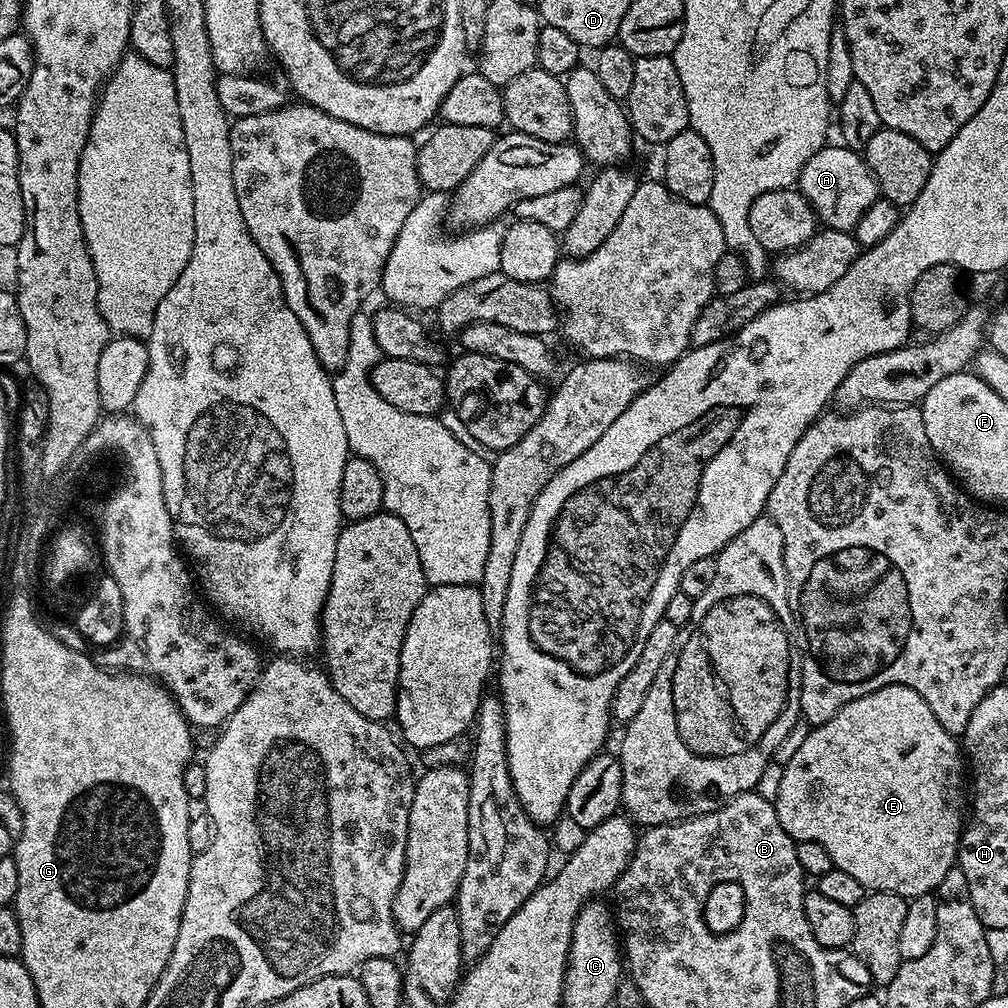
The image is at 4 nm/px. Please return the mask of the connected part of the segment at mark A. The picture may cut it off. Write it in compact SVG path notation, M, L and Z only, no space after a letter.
M825 146L818 150L818 154L814 154L806 166L802 166L798 190L815 210L817 221L824 228L843 232L852 232L862 214L866 214L866 210L870 210L870 206L878 199L876 179L868 169L867 159L857 149L843 146Z

